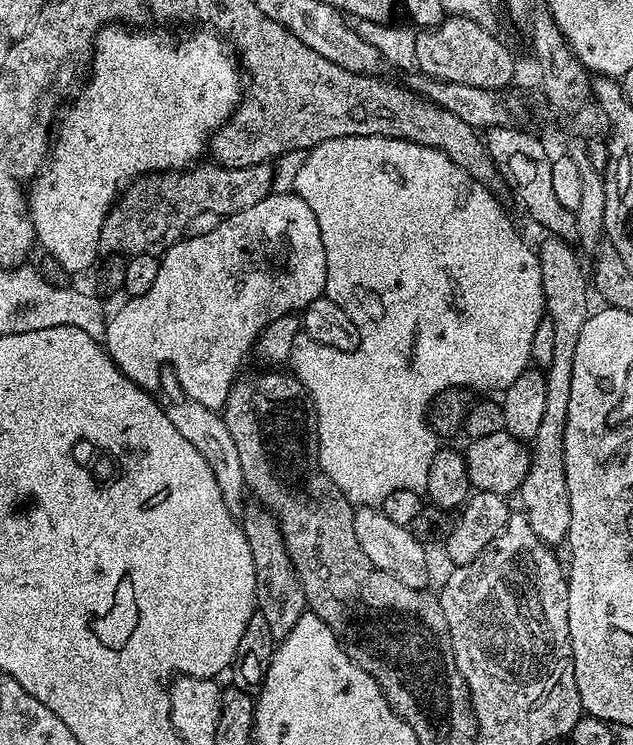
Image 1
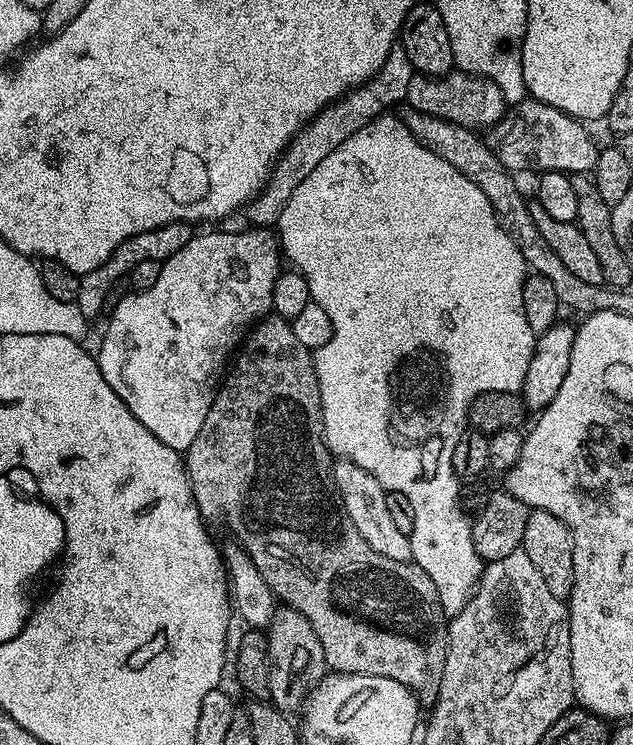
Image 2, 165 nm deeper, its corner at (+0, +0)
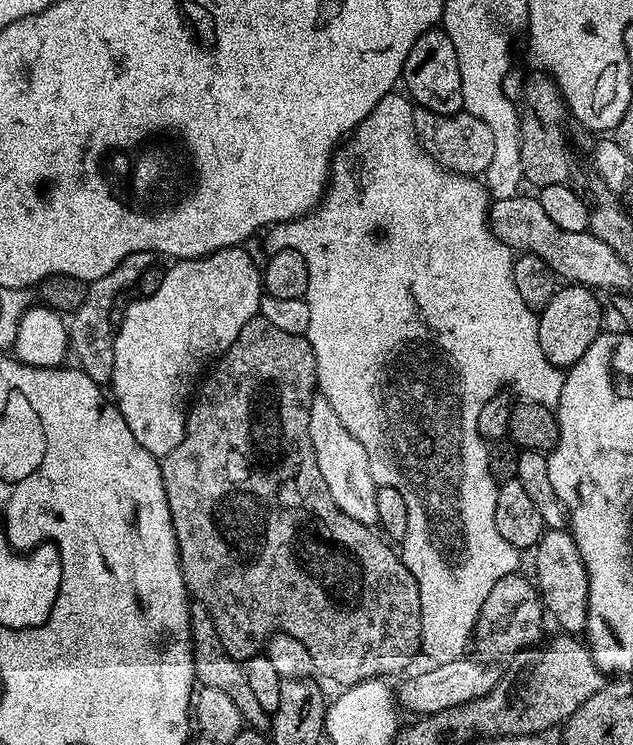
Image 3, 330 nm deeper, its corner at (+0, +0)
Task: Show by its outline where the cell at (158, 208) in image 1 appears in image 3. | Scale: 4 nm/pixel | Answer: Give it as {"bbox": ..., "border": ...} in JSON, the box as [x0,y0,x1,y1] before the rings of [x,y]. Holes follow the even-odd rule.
{"bbox":[67,252,154,385],"border":[[[150,252],[130,254],[110,270],[110,274],[102,274],[102,278],[91,281],[86,290],[86,299],[78,310],[70,313],[67,321],[68,342],[71,355],[76,355],[75,363],[94,383],[107,385],[114,374],[114,323],[111,320],[111,310],[114,300],[122,290],[135,288],[140,283],[142,274],[154,267],[154,256]]]}

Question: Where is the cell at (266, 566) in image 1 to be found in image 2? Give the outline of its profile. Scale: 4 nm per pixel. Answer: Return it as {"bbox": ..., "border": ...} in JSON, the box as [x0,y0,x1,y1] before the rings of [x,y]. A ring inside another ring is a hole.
{"bbox":[267,606,326,713],"border":[[[287,606],[275,609],[267,626],[268,661],[270,662],[270,686],[267,699],[282,713],[299,713],[308,700],[313,688],[324,679],[326,665],[322,642],[314,634],[314,626],[298,610]]]}

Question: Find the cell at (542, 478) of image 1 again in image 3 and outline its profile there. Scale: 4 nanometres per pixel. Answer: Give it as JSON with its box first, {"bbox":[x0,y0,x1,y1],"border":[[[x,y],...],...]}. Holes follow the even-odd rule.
{"bbox":[534,528,588,634],"border":[[[549,528],[541,536],[534,549],[536,576],[534,583],[549,617],[561,624],[568,634],[583,633],[588,617],[588,571],[582,562],[582,554],[574,542],[571,531]]]}

